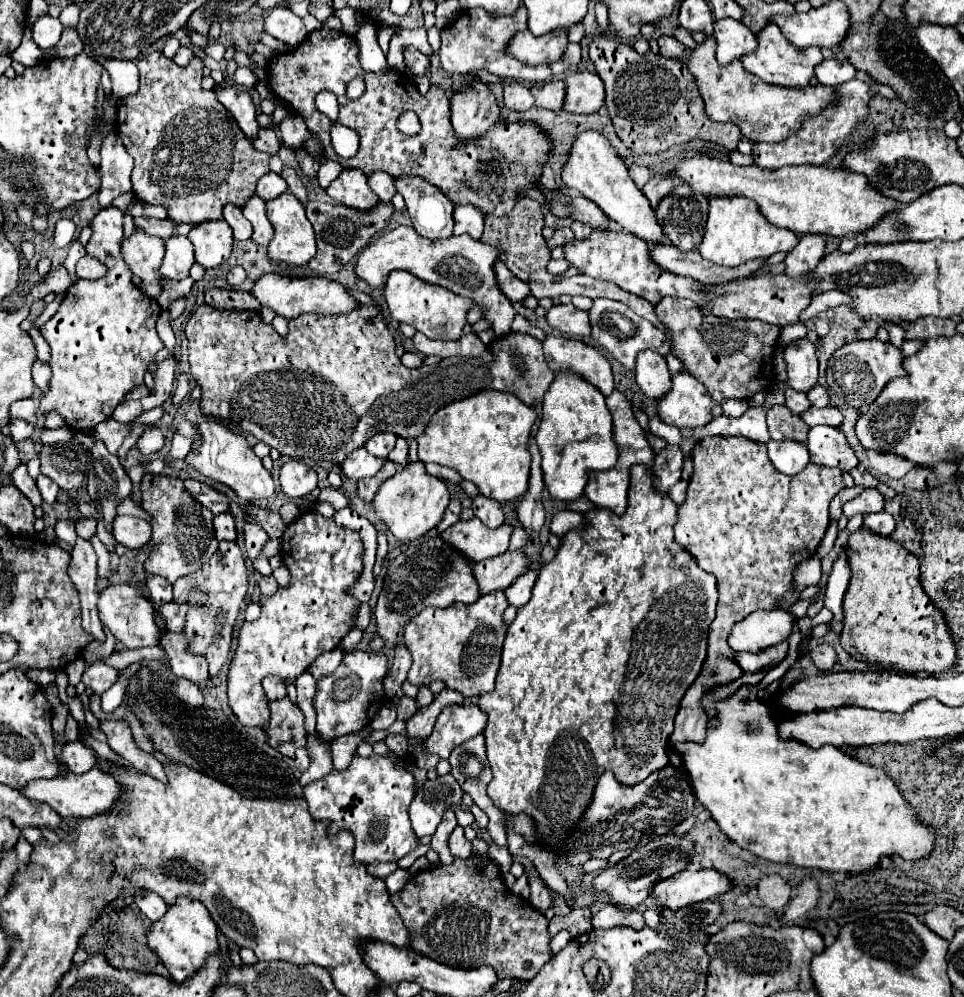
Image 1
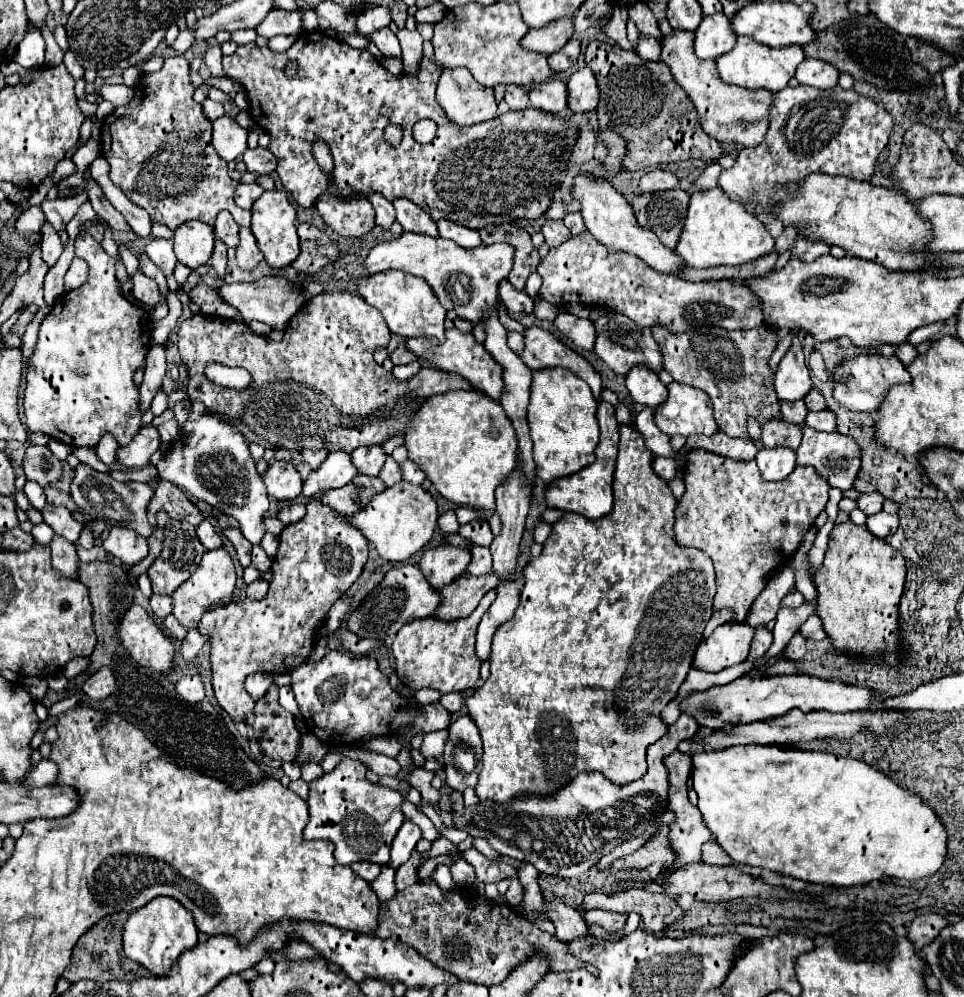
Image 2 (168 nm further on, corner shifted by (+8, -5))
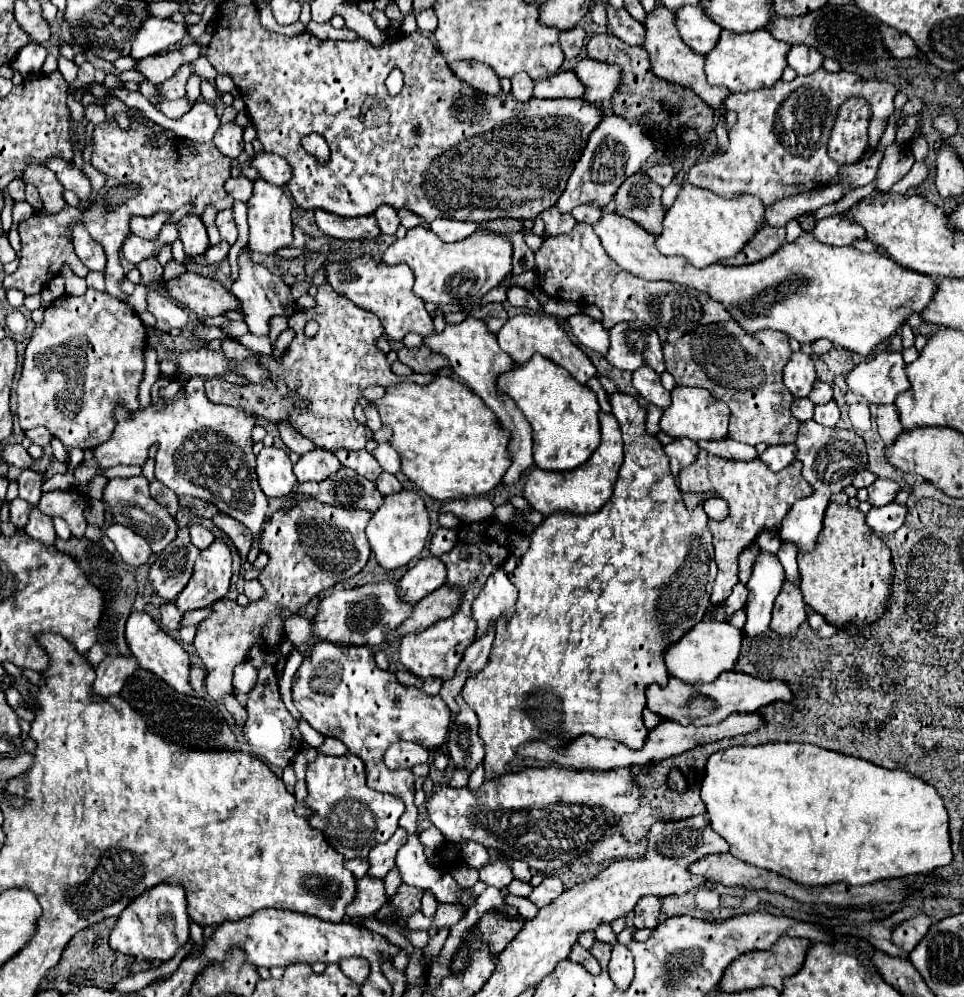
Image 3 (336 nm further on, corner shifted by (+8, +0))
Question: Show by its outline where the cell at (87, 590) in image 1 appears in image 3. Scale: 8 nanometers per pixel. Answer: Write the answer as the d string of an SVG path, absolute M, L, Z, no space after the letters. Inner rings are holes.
M37 506L31 508L31 516L29 516L29 522L27 526L23 528L27 536L31 536L33 540L41 540L43 544L49 544L53 546L55 542L55 530L53 530L53 522L49 516L43 516L43 512L39 512Z

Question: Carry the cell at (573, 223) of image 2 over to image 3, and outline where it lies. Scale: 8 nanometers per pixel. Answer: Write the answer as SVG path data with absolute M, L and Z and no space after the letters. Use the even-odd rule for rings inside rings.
M587 204L575 208L571 214L573 214L573 218L575 218L577 222L585 222L585 224L595 224L595 222L599 222L601 216L603 216L603 212L601 212L597 206L587 206Z

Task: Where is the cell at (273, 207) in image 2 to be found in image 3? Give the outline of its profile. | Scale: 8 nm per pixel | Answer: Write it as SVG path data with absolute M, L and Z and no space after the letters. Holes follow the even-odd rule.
M263 178L255 180L253 194L247 200L247 222L249 222L249 244L247 246L253 252L261 252L261 254L275 254L279 248L289 246L293 240L291 210L293 210L291 200L279 186L273 186L265 182Z

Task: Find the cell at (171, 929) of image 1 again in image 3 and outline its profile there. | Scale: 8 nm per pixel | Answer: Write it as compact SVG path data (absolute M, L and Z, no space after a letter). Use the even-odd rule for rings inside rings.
M157 884L141 896L137 896L117 918L117 924L109 936L113 950L133 956L135 960L165 962L171 960L177 950L189 938L189 916L185 890L179 884Z

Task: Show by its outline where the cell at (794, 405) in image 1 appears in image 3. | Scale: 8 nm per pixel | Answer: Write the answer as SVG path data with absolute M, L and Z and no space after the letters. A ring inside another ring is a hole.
M797 398L797 400L793 402L791 412L793 412L793 416L795 416L797 420L801 420L801 422L811 420L811 418L813 418L813 404L811 404L809 398Z

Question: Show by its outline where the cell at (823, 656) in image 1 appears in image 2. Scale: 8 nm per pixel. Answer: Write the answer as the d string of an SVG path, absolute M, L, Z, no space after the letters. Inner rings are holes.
M795 633L795 635L793 635L793 639L787 643L785 655L787 655L787 659L791 659L791 661L799 661L801 657L805 657L805 653L807 653L805 639L803 639L799 633Z

